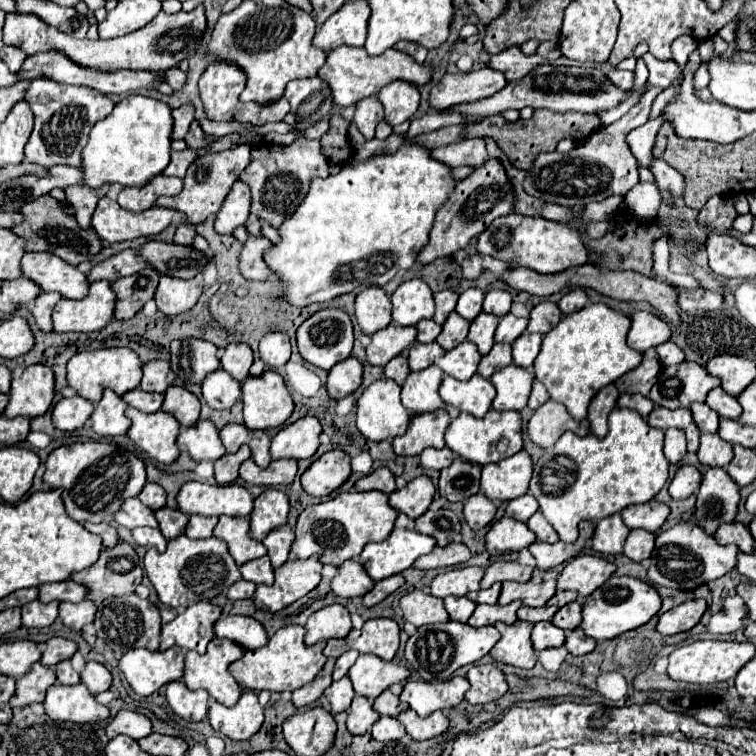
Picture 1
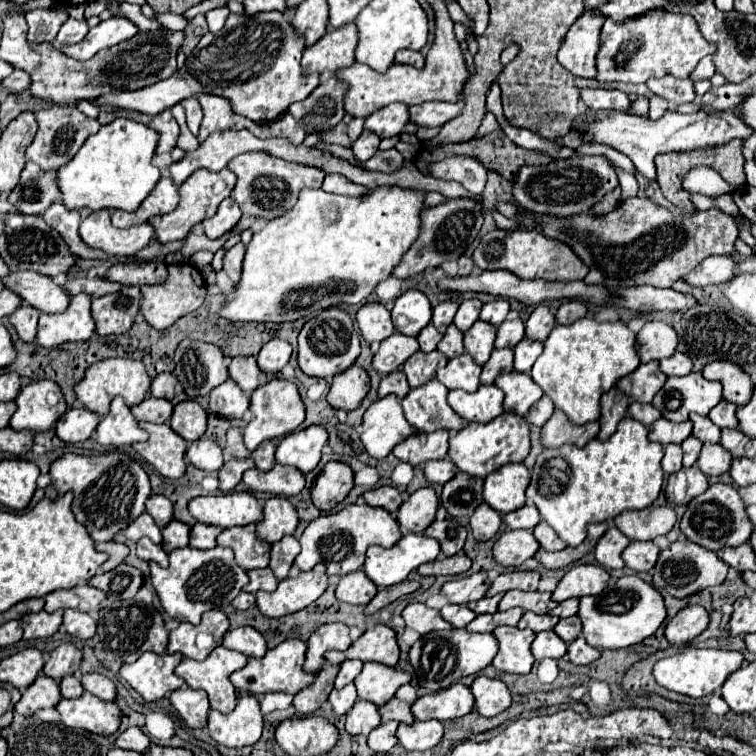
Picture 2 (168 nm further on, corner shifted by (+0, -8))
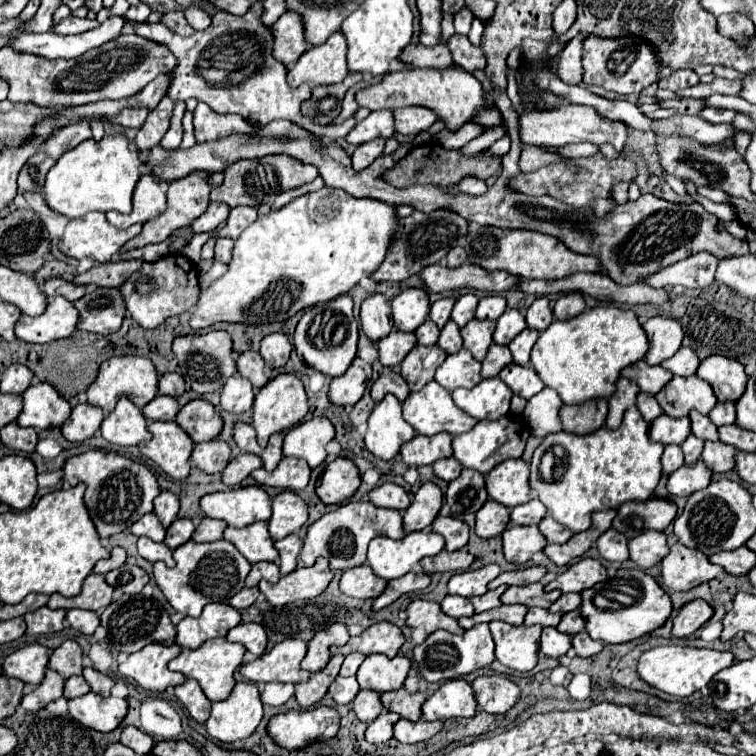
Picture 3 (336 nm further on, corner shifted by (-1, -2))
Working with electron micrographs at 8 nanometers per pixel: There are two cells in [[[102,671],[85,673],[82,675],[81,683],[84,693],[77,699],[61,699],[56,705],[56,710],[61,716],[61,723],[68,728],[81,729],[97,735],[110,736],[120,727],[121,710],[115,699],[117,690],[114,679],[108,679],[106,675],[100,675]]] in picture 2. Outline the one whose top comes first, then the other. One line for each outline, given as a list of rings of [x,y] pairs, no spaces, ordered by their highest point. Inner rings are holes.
[[[102,671],[85,673],[82,675],[81,683],[84,690],[92,693],[92,695],[111,702],[117,698],[117,690],[114,679],[108,679],[106,675],[100,675]]]
[[[88,691],[77,699],[61,699],[56,710],[64,726],[97,735],[110,736],[121,724],[118,704],[104,701]]]

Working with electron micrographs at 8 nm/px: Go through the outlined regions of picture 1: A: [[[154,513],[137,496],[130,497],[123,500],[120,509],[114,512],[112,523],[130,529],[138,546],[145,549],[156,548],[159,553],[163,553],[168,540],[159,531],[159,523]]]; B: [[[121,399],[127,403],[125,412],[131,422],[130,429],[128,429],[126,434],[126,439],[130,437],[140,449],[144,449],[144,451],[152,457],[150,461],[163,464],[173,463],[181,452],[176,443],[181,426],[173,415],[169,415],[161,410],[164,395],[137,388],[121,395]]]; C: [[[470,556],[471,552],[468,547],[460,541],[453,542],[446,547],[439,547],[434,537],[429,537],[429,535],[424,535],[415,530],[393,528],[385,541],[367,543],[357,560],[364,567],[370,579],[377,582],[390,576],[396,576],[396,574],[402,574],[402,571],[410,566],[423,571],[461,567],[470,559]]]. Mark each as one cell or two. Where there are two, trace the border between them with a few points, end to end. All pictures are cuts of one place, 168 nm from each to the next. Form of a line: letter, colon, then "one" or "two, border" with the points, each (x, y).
A: two, border (158, 528), (140, 525), (131, 530)
B: two, border (127, 406), (133, 406), (146, 412), (160, 410)
C: two, border (436, 543), (429, 552), (422, 555), (413, 565)

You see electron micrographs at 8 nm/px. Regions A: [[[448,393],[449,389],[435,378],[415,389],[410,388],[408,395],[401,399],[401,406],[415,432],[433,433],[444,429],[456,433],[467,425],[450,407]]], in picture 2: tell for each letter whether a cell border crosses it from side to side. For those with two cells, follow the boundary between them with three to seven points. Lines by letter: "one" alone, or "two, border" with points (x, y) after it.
A: one

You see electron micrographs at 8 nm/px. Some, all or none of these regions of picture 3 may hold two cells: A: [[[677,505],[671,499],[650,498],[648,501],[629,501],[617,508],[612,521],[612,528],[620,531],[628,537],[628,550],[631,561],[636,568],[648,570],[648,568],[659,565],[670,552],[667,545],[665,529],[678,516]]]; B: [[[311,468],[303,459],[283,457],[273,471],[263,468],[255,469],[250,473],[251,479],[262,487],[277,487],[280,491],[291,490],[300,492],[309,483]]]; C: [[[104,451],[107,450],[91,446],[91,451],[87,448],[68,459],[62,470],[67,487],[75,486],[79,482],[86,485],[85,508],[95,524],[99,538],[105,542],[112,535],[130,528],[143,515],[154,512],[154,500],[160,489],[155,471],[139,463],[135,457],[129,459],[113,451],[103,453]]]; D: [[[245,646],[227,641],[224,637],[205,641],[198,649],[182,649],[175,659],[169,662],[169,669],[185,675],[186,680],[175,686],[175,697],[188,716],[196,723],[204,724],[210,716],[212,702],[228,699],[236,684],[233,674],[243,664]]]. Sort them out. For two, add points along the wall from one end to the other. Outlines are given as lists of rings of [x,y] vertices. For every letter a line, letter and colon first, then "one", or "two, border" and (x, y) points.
A: two, border (663, 532), (651, 529), (644, 530), (628, 539)
B: one
C: one
D: two, border (186, 679), (192, 678), (211, 702)

